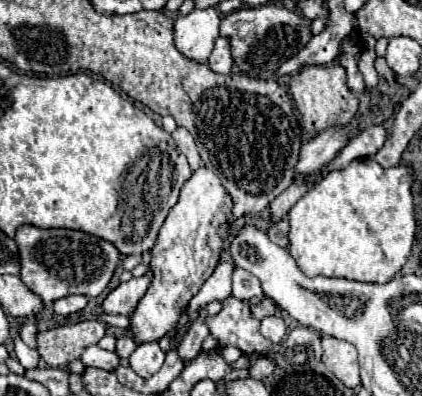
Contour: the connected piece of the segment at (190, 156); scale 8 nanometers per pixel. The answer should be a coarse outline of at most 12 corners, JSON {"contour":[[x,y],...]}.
{"contour":[[185,128],[173,136],[177,148],[187,156],[191,170],[201,166],[193,136]]}

